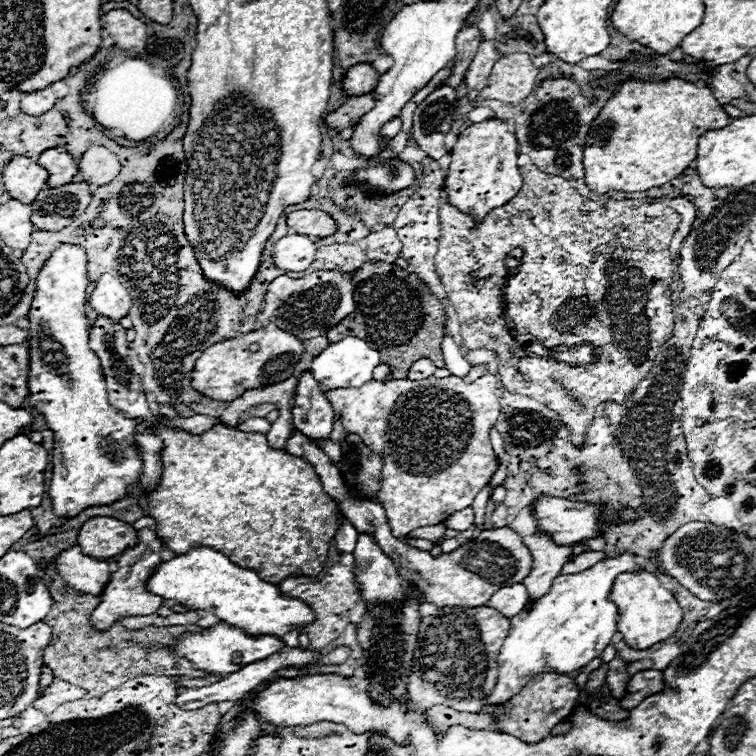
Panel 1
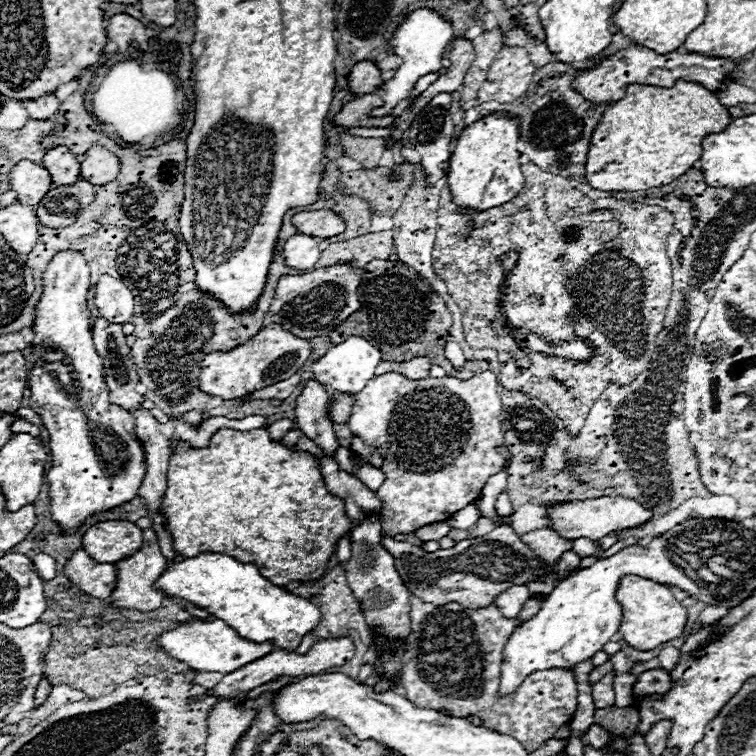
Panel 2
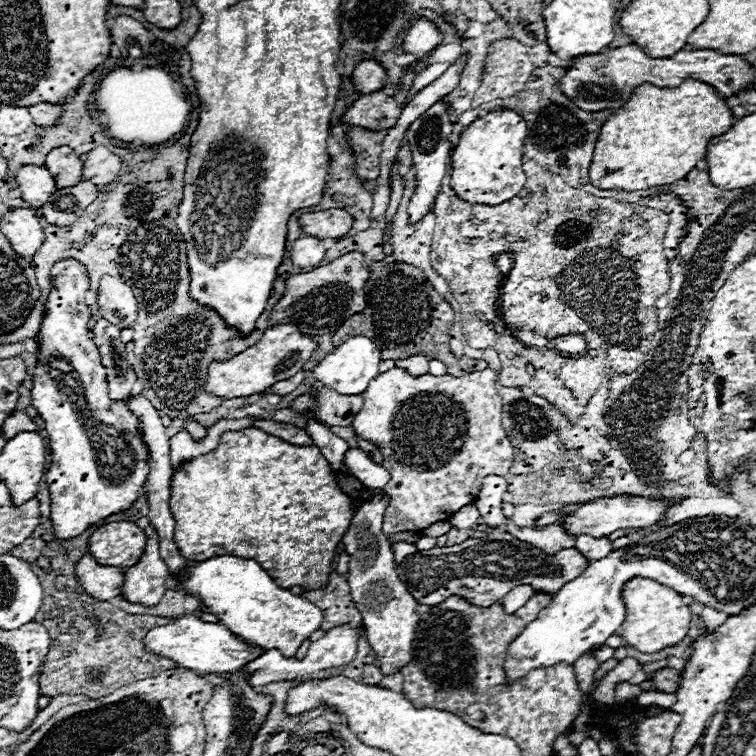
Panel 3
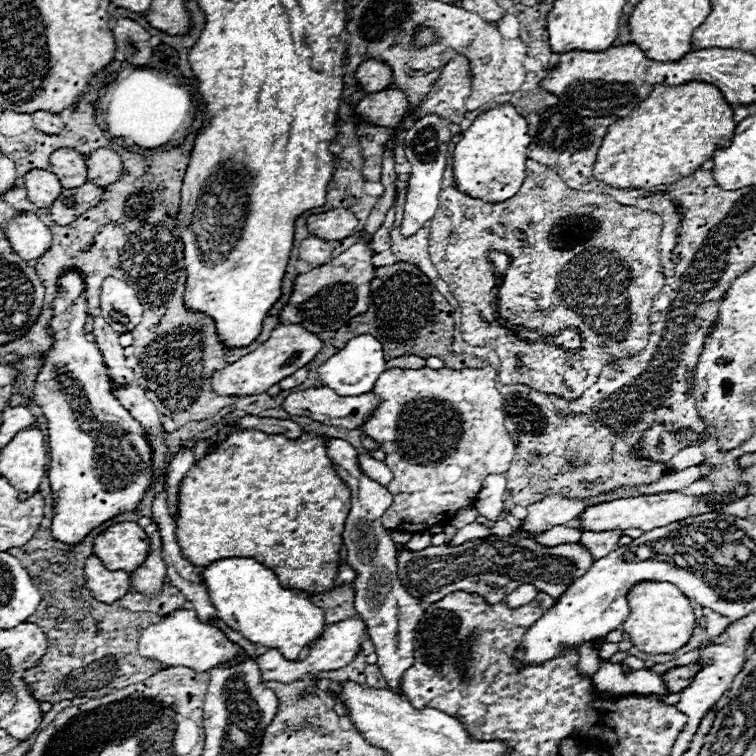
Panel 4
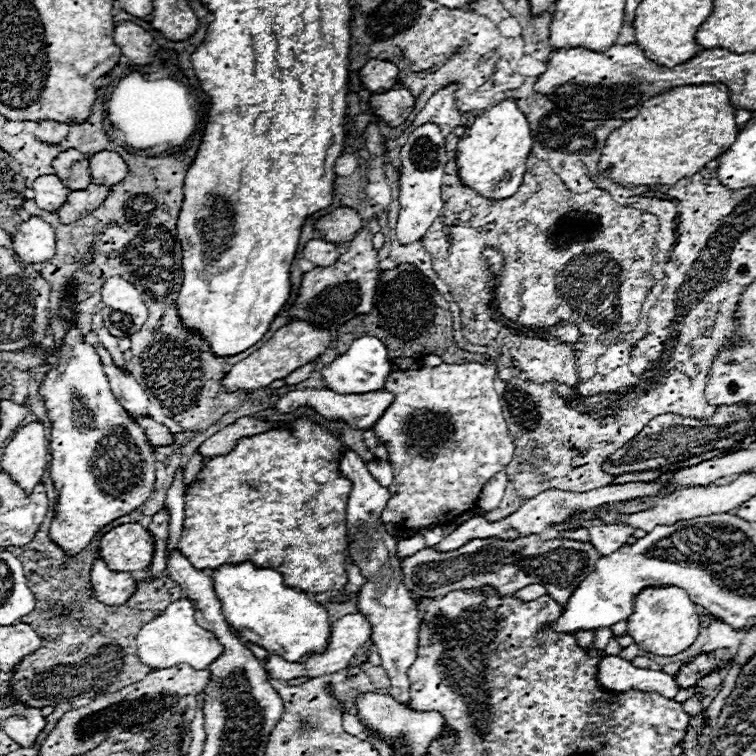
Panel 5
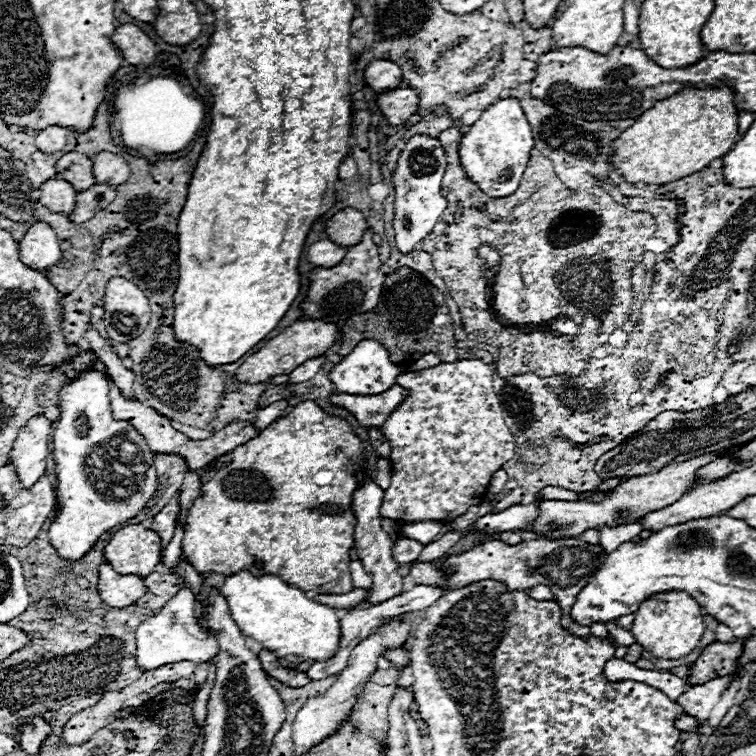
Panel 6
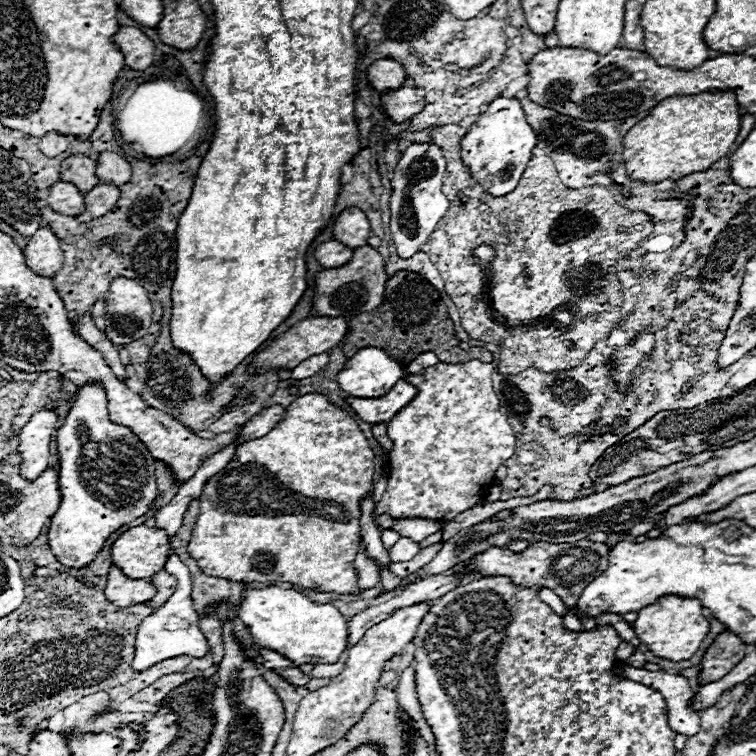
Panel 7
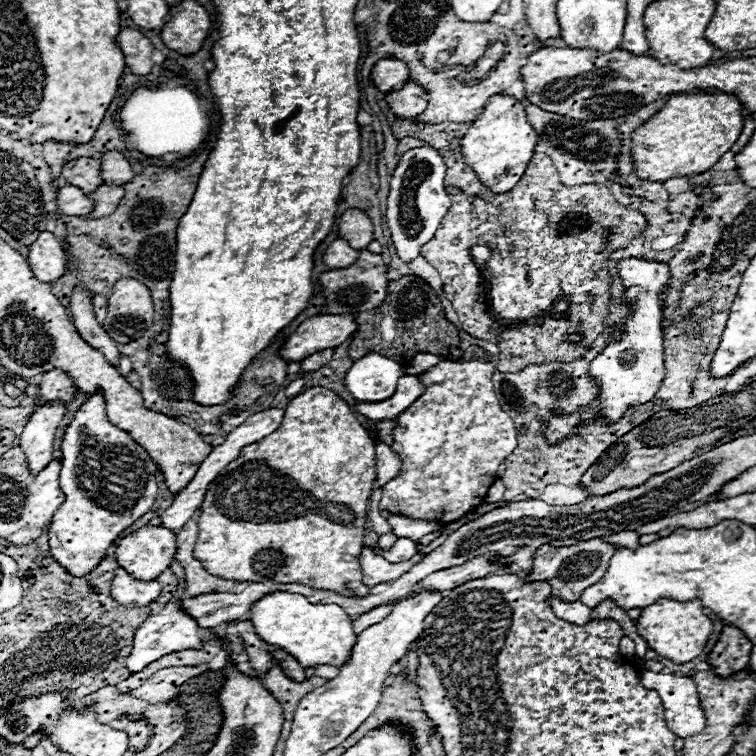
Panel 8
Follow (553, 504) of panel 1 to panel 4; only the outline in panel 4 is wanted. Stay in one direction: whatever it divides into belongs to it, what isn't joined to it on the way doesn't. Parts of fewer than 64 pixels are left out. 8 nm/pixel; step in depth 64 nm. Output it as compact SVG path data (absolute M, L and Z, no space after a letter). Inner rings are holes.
M656 494L656 496L636 496L636 498L618 498L608 500L596 506L588 506L580 514L580 530L586 532L606 532L606 530L626 530L640 528L644 532L656 526L668 526L676 520L684 520L686 516L698 516L704 512L712 512L700 496L682 496L682 494Z

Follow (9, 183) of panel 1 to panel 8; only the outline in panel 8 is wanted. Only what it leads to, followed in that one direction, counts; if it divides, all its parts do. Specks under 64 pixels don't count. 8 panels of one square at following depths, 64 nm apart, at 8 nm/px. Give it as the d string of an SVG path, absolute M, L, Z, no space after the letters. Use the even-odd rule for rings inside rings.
M72 184L62 186L54 202L58 206L58 212L64 216L86 216L88 212L92 212L92 200L78 186Z

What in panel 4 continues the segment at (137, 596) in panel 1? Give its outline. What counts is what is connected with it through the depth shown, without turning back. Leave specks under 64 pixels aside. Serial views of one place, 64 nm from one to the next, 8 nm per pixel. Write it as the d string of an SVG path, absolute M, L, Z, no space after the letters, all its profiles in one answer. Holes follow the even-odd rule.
M150 524L144 528L144 532L150 538L150 552L140 568L130 572L130 592L140 592L148 598L156 598L162 584L166 582L166 564L160 556L162 552L162 538L156 528L156 524Z

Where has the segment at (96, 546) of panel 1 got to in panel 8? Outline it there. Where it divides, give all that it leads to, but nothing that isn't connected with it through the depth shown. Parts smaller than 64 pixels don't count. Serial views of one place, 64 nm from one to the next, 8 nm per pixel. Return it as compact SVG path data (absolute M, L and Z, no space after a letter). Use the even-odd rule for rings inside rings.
M144 526L124 536L116 546L116 562L136 580L154 580L176 554L176 534L162 526Z

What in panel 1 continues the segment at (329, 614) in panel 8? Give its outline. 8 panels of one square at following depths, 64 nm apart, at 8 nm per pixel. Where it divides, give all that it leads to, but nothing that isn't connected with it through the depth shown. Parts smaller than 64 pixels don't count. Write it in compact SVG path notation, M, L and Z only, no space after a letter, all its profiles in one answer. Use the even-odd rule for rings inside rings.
M204 546L192 548L170 560L162 560L162 564L158 564L150 574L146 590L162 596L164 600L176 600L190 610L212 612L218 620L242 628L246 634L278 636L290 648L299 647L300 626L314 620L314 612L308 604L284 596L274 584L260 580L256 572L236 566L222 552Z

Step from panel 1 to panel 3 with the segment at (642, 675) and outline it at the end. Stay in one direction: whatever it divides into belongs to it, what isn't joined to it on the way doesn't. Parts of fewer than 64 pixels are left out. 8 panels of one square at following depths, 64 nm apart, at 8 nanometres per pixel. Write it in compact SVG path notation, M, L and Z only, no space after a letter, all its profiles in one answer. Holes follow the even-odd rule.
M662 668L662 670L656 670L654 674L650 674L650 676L640 684L640 688L642 688L642 692L656 690L656 692L674 694L678 682L680 682L680 670Z

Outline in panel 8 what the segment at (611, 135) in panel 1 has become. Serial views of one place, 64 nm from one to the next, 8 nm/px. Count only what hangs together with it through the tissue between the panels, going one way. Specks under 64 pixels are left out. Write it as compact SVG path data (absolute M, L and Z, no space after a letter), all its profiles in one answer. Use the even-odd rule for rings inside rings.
M674 94L662 110L632 132L634 172L650 182L706 172L734 146L742 126L742 104L734 94Z

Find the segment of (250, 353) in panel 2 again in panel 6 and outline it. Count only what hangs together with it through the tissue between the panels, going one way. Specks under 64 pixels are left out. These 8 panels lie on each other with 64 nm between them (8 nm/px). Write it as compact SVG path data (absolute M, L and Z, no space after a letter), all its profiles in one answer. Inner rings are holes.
M298 320L292 326L288 326L284 332L280 332L276 338L268 340L268 344L260 348L256 354L252 354L236 370L234 380L246 384L260 384L278 374L290 374L296 366L304 364L304 360L310 360L312 356L322 356L334 344L336 334L338 334L336 324L326 324L322 320Z

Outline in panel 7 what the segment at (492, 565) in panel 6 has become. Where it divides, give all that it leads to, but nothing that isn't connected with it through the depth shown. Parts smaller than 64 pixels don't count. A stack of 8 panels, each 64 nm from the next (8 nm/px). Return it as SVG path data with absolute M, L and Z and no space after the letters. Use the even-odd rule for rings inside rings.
M578 540L576 544L530 544L524 552L516 554L508 548L488 548L488 552L472 556L468 562L458 562L460 572L466 568L470 572L478 572L482 576L508 576L512 578L514 584L518 586L532 586L532 584L542 584L550 588L554 594L562 598L566 604L566 614L564 614L564 626L570 632L580 632L584 626L576 616L570 612L570 608L578 602L582 590L608 568L608 554L610 550L602 542L590 542L590 540Z

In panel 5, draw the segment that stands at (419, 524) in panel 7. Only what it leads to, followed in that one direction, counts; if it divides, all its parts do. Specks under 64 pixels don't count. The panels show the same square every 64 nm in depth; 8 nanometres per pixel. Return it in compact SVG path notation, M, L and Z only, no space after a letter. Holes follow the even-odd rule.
M432 526L432 528L424 528L424 530L418 530L418 534L422 534L426 538L426 546L436 546L442 538L444 538L444 532L442 532L442 526Z

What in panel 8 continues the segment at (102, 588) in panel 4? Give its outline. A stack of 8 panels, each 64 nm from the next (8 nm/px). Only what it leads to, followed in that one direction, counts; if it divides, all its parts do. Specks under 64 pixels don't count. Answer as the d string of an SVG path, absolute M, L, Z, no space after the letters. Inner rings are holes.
M118 568L112 578L110 594L116 602L120 602L126 608L140 608L152 604L162 592L162 586L152 580L152 582L142 582L134 580L126 570Z

